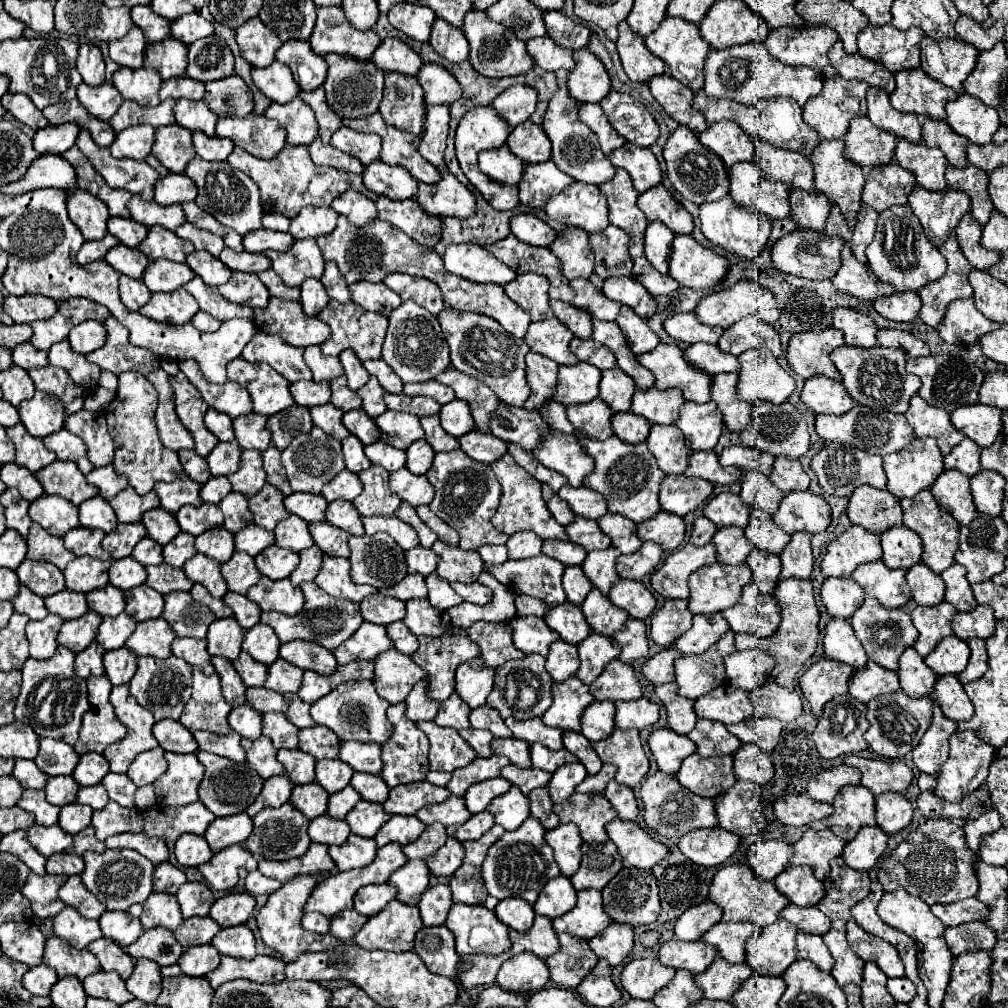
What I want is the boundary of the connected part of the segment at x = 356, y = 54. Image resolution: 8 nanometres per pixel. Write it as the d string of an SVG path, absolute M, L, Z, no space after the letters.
M340 5L318 7L318 19L310 35L312 51L318 55L340 53L354 59L370 59L380 39L374 31L360 31L350 25Z

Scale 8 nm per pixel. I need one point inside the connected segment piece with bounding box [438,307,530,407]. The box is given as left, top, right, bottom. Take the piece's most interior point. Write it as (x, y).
(478, 345)

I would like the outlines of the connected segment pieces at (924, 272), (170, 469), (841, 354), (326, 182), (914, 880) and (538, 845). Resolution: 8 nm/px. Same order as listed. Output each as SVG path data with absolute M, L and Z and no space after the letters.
M910 205L890 207L880 213L876 235L866 249L866 257L870 271L876 271L878 279L888 281L896 291L918 291L920 287L940 279L940 275L944 275L946 271L944 255L938 251L936 245L928 241Z
M120 373L118 375L118 395L106 409L108 431L116 443L114 467L120 475L126 475L130 485L138 491L138 495L146 495L152 491L156 481L172 481L182 473L182 465L178 455L166 449L156 431L154 411L158 407L158 395L152 383L140 373Z
M842 345L830 353L830 359L840 371L846 391L850 391L850 397L860 405L892 413L906 413L910 397L916 395L920 389L920 379L906 371L906 353L902 349L880 345L868 349Z
M288 145L274 159L268 159L268 161L252 157L244 149L234 147L234 151L230 153L230 157L226 161L256 181L256 185L260 187L262 207L266 213L280 213L290 219L296 217L298 211L308 205L330 207L330 203L350 187L350 179L348 179L346 171L314 165L306 147Z
M928 819L916 831L912 831L880 863L878 881L884 885L884 891L904 887L908 889L908 893L924 899L928 905L954 903L978 895L974 855L972 851L968 851L968 845L964 843L962 827L954 825L948 819Z
M528 817L516 831L504 833L488 851L488 857L482 863L482 879L486 891L496 899L520 897L528 903L534 903L546 881L560 875L560 869L554 861L552 847L544 839L544 827L538 819Z

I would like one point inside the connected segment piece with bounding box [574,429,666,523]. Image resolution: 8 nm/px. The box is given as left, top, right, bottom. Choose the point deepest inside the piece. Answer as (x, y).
(627, 475)

